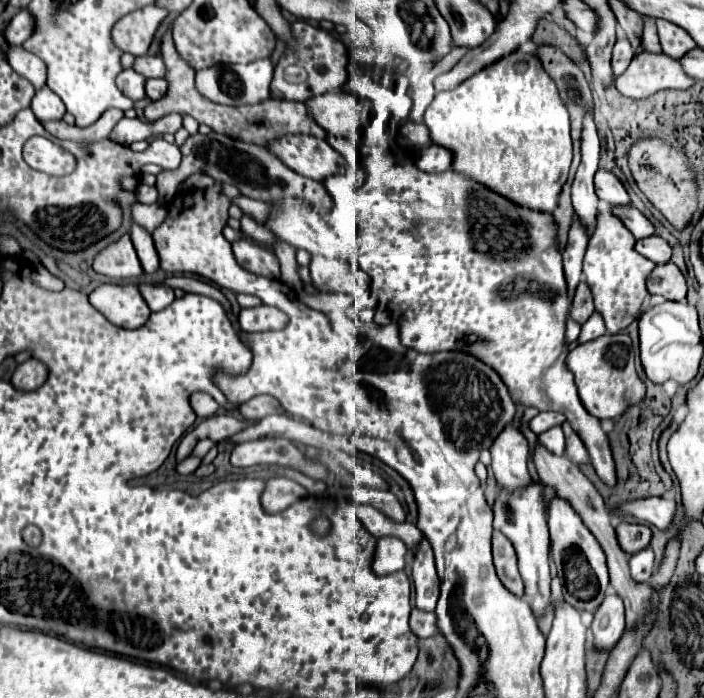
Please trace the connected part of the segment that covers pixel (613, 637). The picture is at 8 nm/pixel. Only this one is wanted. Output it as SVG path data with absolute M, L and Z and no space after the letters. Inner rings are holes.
M607 594L599 610L595 612L593 624L591 624L595 646L609 650L613 648L623 632L625 632L625 618L623 618L623 602L617 594Z

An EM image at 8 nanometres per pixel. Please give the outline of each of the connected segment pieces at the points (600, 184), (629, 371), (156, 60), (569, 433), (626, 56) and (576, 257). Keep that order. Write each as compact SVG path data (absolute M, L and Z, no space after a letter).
M597 170L597 174L595 174L595 190L597 190L599 200L609 202L611 206L627 206L627 204L631 204L629 194L627 194L625 186L621 184L621 180L615 174L607 172L607 170Z
M603 334L579 344L569 352L567 368L575 374L575 384L585 410L599 420L621 416L629 404L639 402L645 394L645 386L635 372L633 346L627 334Z
M145 54L145 56L137 58L133 70L143 74L145 78L163 78L167 68L165 68L165 62L163 62L161 56L149 56L149 54Z
M569 422L563 424L563 432L565 432L565 438L567 438L567 450L565 450L565 454L567 454L575 464L589 462L587 448L585 448L583 440L577 436L577 432L569 426Z
M619 38L615 42L615 48L613 48L613 60L611 60L613 74L615 76L621 76L627 70L627 66L629 66L629 62L631 62L633 56L635 56L635 52L631 50L629 40L627 38Z
M573 214L573 226L569 228L569 238L567 238L567 246L563 250L563 266L565 266L565 280L569 286L569 292L573 294L577 284L581 282L581 262L583 262L583 254L587 248L587 232L585 226L581 226L581 220L577 218L577 214Z

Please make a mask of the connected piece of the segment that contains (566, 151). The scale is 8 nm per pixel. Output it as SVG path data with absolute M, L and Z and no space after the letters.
M515 50L485 66L457 88L435 94L433 102L425 110L423 122L431 132L431 140L453 152L453 170L485 184L487 188L493 188L497 194L511 198L519 206L545 212L555 210L573 158L569 134L571 126L569 112L557 94L557 86L553 86L553 80L545 74L541 62L537 62L533 54Z

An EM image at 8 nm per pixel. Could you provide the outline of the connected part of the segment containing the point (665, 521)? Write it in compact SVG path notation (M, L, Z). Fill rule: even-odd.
M643 498L643 500L633 500L623 504L619 512L633 514L639 520L655 524L659 530L667 530L675 520L677 502L667 498Z

